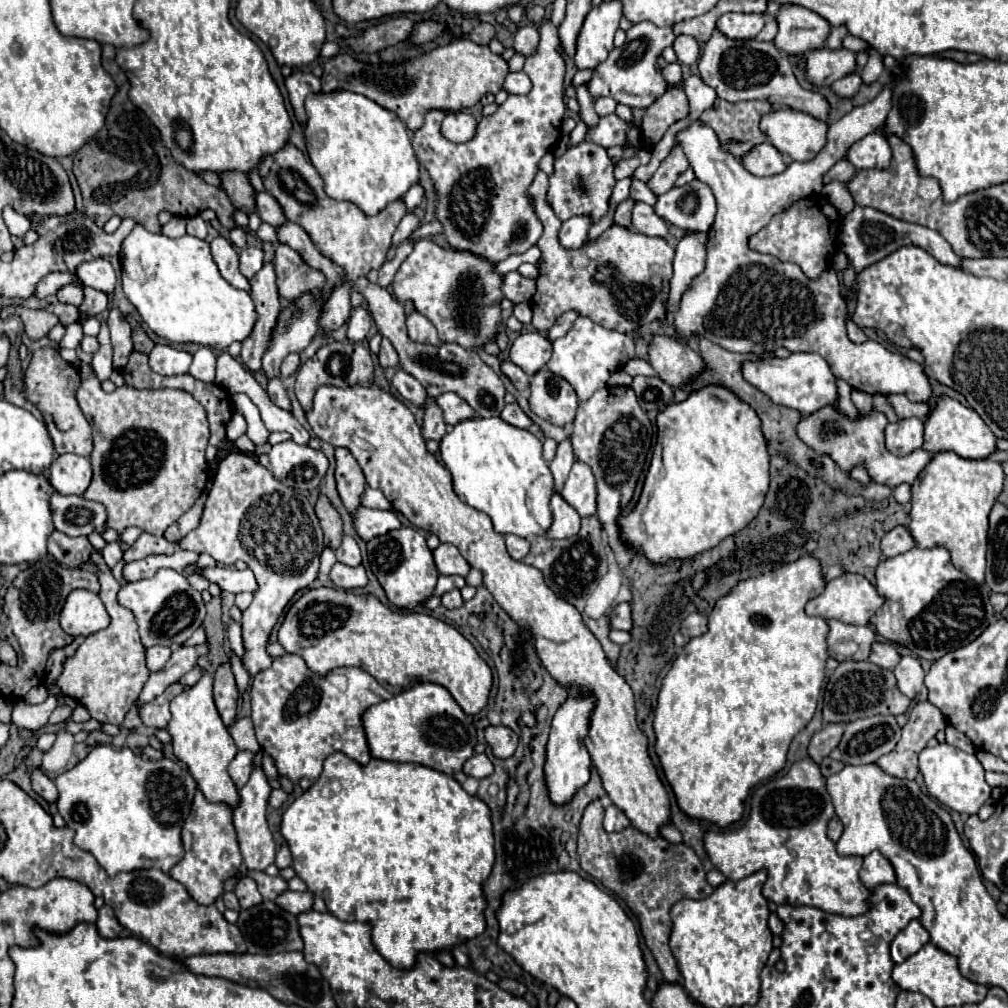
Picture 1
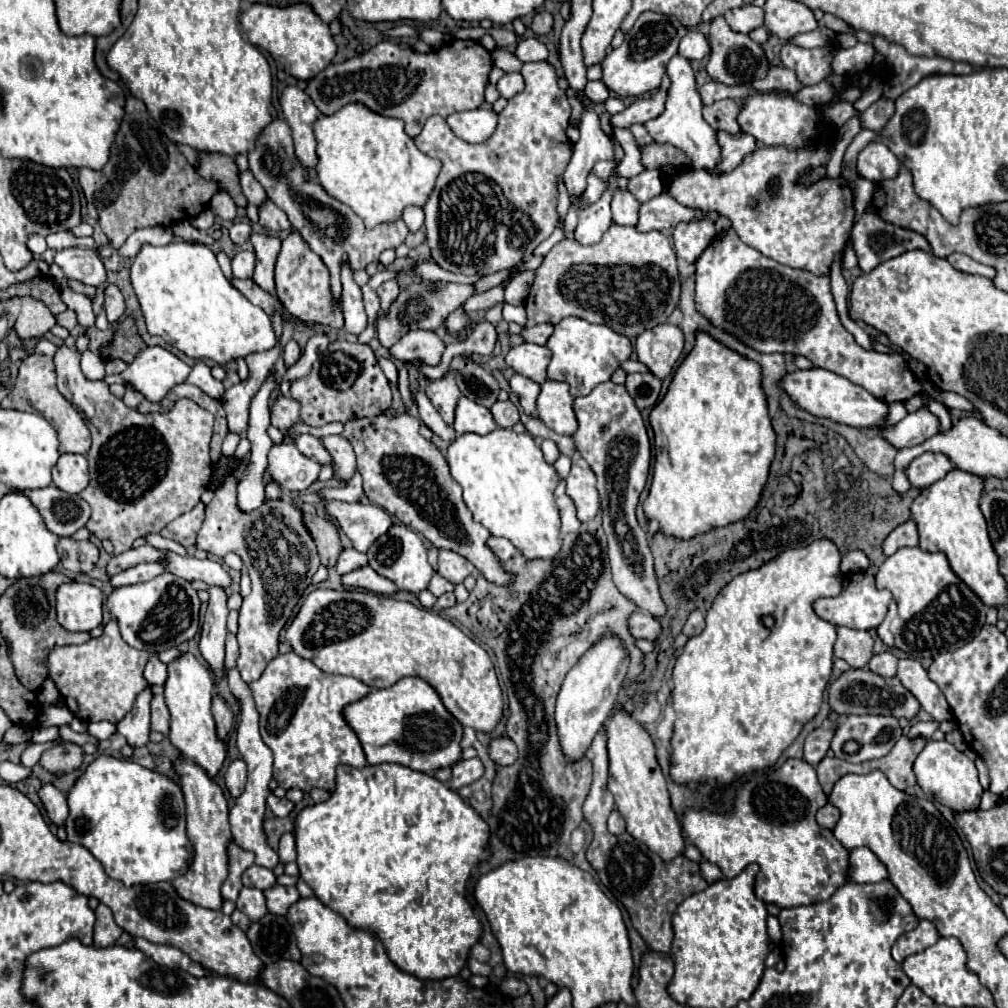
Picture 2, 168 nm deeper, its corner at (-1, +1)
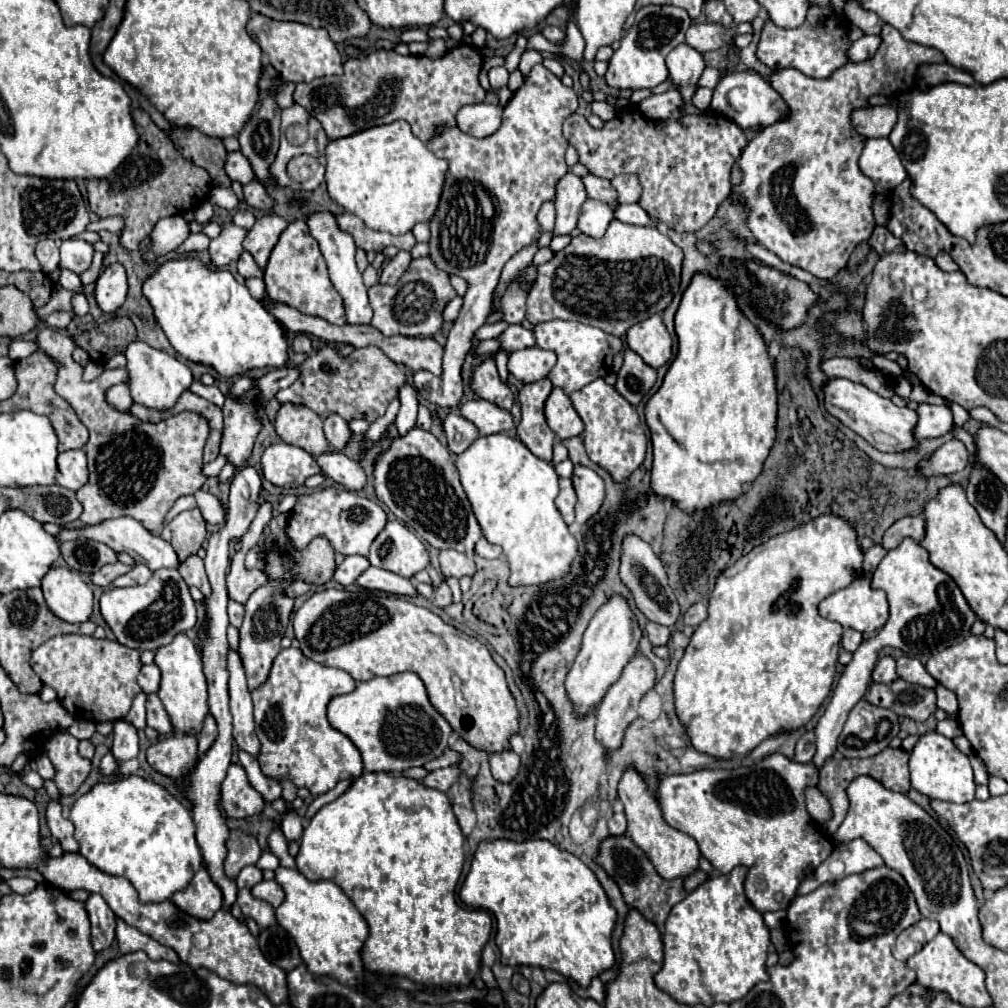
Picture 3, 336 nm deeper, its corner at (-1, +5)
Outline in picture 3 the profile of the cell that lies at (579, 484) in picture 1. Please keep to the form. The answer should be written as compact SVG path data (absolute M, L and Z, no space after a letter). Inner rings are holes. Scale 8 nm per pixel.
M575 466L571 480L577 492L575 520L579 524L585 524L601 508L605 498L605 486L603 486L603 480L587 466Z

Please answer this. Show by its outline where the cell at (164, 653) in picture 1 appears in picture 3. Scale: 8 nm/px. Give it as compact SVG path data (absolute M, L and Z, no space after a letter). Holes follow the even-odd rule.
M147 664L141 668L137 682L145 694L151 694L159 690L159 678L161 678L161 670L155 664Z

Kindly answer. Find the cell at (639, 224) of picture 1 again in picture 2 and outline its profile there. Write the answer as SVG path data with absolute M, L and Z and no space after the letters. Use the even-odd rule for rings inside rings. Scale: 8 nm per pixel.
M617 188L613 192L611 200L611 212L613 212L613 222L623 224L623 226L635 226L637 224L637 212L639 212L639 202L627 192Z

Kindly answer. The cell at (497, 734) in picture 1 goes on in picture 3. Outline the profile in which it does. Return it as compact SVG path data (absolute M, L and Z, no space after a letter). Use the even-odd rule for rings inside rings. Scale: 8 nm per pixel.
M513 750L495 752L489 756L489 762L491 762L491 772L499 782L511 782L511 778L515 778L519 770L519 754L515 754Z

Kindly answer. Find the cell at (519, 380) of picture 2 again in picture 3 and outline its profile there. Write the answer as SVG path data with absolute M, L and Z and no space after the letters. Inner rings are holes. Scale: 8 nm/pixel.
M543 378L539 382L525 384L519 390L519 402L521 402L521 422L517 424L517 438L539 458L551 460L551 448L555 434L545 422L543 404L551 392L553 384Z

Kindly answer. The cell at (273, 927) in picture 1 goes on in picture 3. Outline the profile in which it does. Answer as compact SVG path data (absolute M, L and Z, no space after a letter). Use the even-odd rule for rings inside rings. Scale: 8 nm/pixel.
M273 924L269 928L263 928L261 934L257 936L259 940L259 948L263 952L263 956L283 968L285 972L287 970L293 970L295 966L301 964L301 956L299 956L299 948L295 946L293 938L287 934L285 928L281 928L279 924Z

